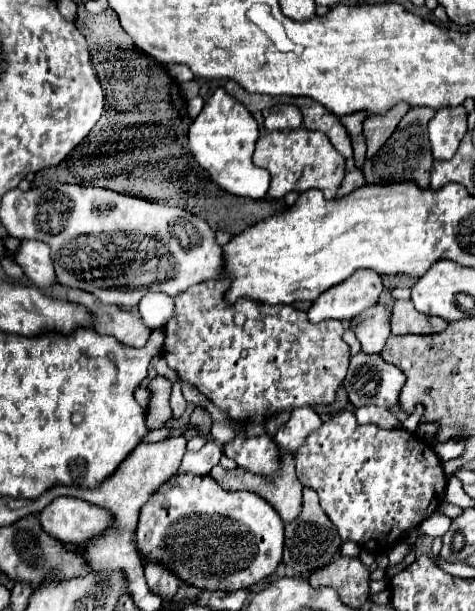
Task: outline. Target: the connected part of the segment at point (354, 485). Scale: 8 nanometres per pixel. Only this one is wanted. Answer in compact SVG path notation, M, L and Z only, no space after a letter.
M343 411L343 413L339 413L337 417L333 417L333 419L329 419L327 423L323 423L323 427L321 427L319 431L311 433L309 439L305 441L305 445L303 445L301 449L297 449L297 453L295 453L295 469L297 469L297 477L299 477L301 485L303 485L303 487L311 487L311 489L317 491L317 495L319 495L319 499L321 499L321 507L323 507L325 515L327 515L327 517L333 521L333 525L337 527L339 537L341 537L343 541L353 541L353 543L361 545L365 551L369 551L369 553L373 553L373 555L381 555L381 553L385 555L397 541L403 541L403 539L409 535L411 529L419 527L427 517L431 517L431 515L439 509L439 505L443 503L445 485L447 485L441 459L437 457L437 453L433 451L433 447L431 447L425 439L421 439L419 435L409 433L409 431L405 431L405 429L401 429L401 427L399 427L399 429L383 429L383 427L379 427L379 425L359 425L359 423L355 421L353 411Z

